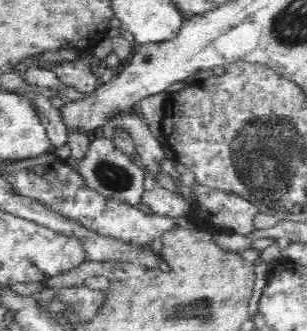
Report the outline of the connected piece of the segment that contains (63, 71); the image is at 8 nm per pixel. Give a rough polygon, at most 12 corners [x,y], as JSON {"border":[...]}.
{"border":[[93,54],[55,63],[49,71],[61,84],[90,94],[100,83],[91,73]]}

